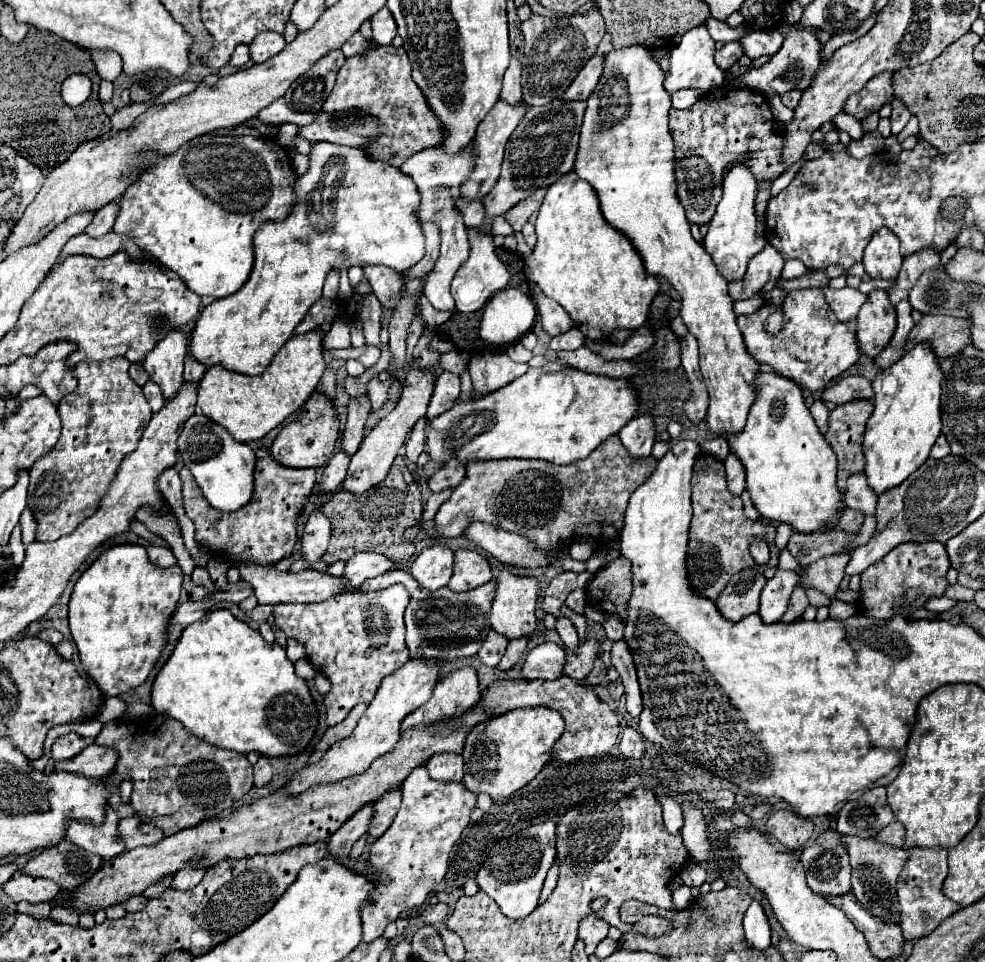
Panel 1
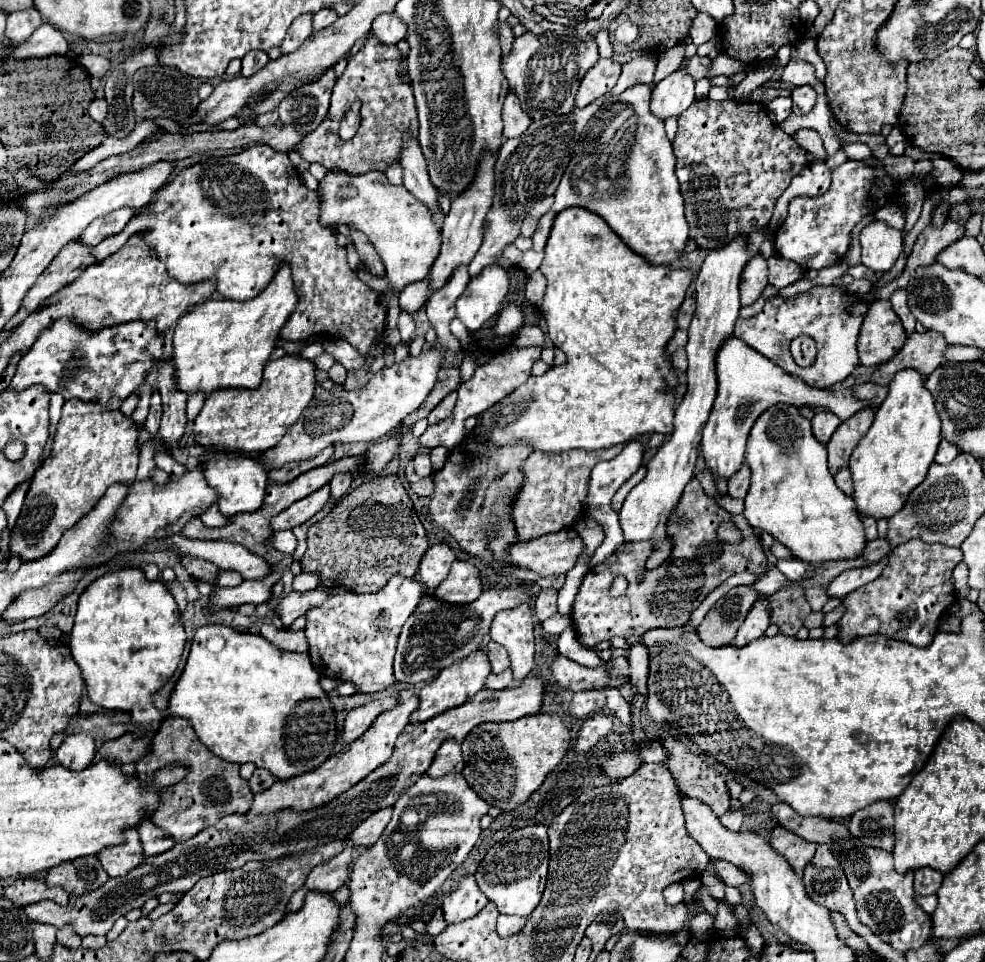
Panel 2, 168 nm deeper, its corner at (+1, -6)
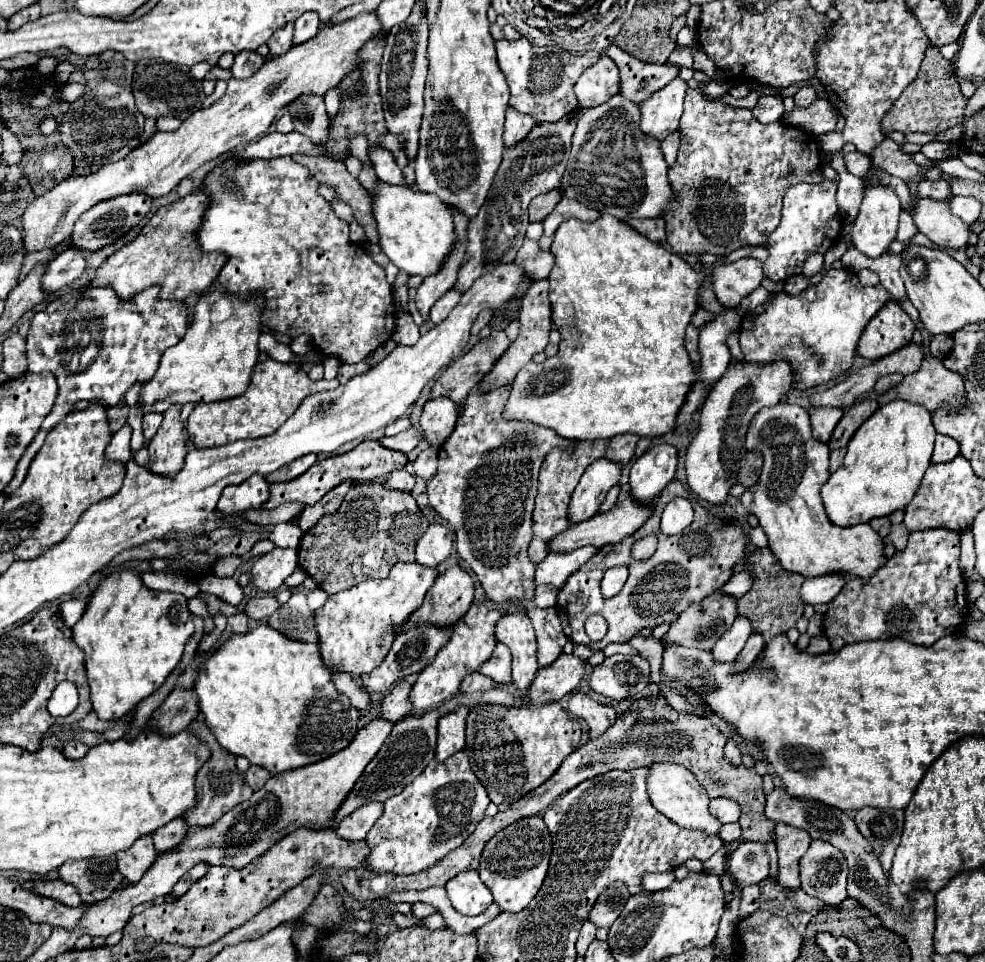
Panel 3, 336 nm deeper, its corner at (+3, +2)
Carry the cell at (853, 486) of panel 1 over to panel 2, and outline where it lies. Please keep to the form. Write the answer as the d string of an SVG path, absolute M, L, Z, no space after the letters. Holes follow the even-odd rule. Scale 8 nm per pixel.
M849 468L839 470L839 474L835 476L835 482L837 482L837 486L839 486L847 496L853 496L853 478L851 478Z

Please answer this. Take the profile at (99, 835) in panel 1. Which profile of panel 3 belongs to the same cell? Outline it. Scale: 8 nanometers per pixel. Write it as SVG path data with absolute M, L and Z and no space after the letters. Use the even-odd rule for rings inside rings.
M143 836L127 852L117 854L117 868L129 882L133 882L133 878L143 876L143 872L149 868L149 862L155 862L157 856L159 852L155 850L151 836Z

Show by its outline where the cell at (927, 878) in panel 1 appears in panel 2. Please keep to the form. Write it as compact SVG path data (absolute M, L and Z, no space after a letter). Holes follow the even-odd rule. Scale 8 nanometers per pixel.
M919 868L915 872L915 892L927 896L927 894L935 894L937 888L943 882L943 874L933 870L933 868Z

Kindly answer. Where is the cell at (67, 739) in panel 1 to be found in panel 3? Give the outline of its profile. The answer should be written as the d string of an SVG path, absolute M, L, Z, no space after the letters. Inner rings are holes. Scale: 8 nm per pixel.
M67 742L65 748L63 748L63 754L67 758L71 758L71 760L79 760L79 758L83 758L87 754L87 750L89 750L89 746L85 746L81 742Z

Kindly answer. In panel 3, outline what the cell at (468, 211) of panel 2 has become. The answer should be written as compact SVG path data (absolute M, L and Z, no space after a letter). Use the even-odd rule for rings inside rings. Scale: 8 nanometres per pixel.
M455 212L453 214L453 220L455 220L455 230L457 230L457 246L455 246L455 252L449 254L447 258L447 264L441 268L441 272L433 274L433 276L427 276L423 280L423 284L417 288L417 294L415 294L415 304L417 304L417 310L421 312L423 318L429 318L429 310L433 308L435 300L439 300L439 296L443 296L443 292L451 290L455 280L457 280L457 270L459 270L459 264L463 260L463 254L465 254L465 246L467 246L467 224L469 224L469 218Z

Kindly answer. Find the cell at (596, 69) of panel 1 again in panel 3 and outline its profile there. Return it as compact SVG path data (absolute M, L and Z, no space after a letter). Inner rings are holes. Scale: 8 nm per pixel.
M601 56L599 62L587 68L577 84L575 94L581 108L591 108L607 102L611 96L619 94L619 68L609 56Z

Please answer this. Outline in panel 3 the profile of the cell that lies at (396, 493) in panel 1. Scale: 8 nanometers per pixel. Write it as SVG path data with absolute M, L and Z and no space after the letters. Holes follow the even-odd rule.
M379 482L369 484L353 484L335 514L323 516L311 530L305 532L299 544L299 566L317 582L319 588L327 590L329 594L353 588L361 580L369 578L383 578L389 576L389 570L395 562L413 562L415 560L415 544L427 530L429 522L419 510L417 502L409 492L389 490Z

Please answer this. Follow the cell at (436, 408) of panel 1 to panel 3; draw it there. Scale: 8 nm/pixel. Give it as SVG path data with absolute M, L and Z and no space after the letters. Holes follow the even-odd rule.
M439 396L439 398L431 398L427 400L419 426L423 432L423 438L433 446L433 448L441 448L445 444L445 440L451 436L455 422L457 422L457 408L453 404L453 400Z

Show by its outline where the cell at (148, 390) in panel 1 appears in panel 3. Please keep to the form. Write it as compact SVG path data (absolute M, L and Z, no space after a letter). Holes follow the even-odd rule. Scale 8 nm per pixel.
M151 412L151 414L143 416L143 436L147 438L147 442L149 442L149 438L153 438L157 434L157 430L161 426L161 420L163 418L157 412Z

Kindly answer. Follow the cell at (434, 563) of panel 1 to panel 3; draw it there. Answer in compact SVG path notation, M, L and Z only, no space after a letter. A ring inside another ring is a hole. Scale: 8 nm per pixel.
M431 524L417 542L417 562L429 568L439 566L453 550L453 530L445 524Z

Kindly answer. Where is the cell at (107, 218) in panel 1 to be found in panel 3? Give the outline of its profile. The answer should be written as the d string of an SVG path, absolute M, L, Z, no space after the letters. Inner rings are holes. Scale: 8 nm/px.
M139 192L123 194L113 200L103 200L99 204L95 204L87 212L83 212L83 216L75 222L73 234L71 234L73 246L83 252L97 252L97 250L117 242L121 236L125 236L131 228L135 228L151 212L151 204L153 204L153 200Z

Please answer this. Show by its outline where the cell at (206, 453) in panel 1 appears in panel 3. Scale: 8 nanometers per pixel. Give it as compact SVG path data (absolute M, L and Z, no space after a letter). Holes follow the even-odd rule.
M255 474L249 480L227 486L219 498L217 510L223 514L245 512L249 508L261 508L269 500L269 484L263 476Z

